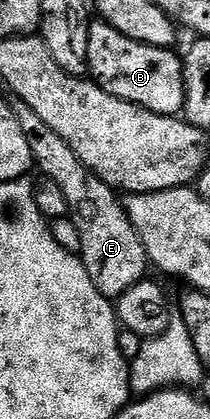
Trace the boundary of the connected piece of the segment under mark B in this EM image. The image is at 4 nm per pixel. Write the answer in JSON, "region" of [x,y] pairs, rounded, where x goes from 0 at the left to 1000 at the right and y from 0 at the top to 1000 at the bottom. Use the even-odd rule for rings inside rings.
{"region":[[[424,53],[414,86],[414,167],[438,193],[500,212],[529,229],[743,272],[838,274],[881,243],[867,141],[824,131],[819,117],[662,105],[586,76],[529,67],[505,53]]]}

